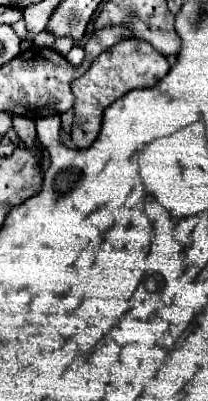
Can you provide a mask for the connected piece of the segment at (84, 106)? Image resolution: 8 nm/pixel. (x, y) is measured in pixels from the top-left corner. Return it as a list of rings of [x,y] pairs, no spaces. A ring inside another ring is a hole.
[[[128,38],[118,42],[114,48],[108,48],[102,52],[92,66],[72,82],[72,94],[74,94],[74,124],[72,124],[72,142],[78,148],[90,148],[94,140],[100,134],[100,122],[102,122],[102,112],[106,106],[128,94],[130,90],[136,88],[148,88],[156,86],[166,72],[170,70],[166,58],[154,50],[148,42]]]

